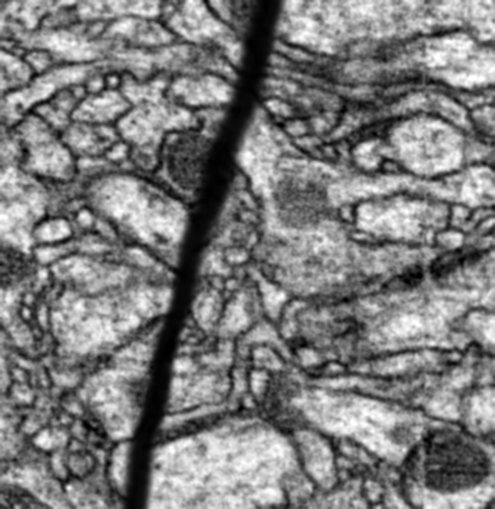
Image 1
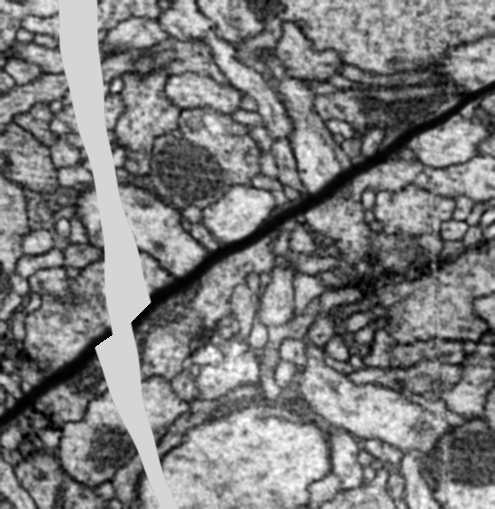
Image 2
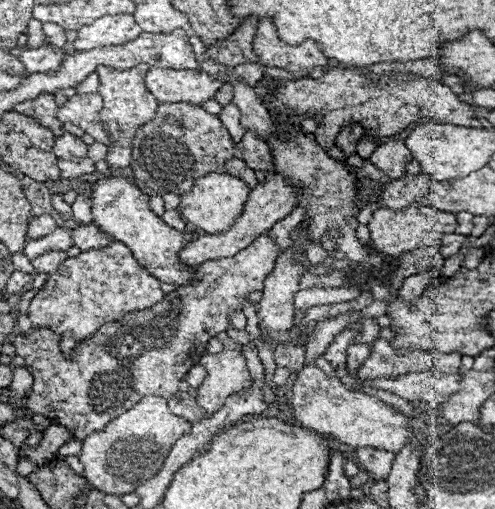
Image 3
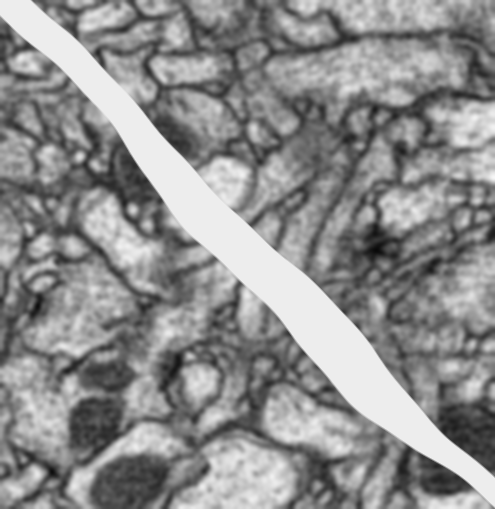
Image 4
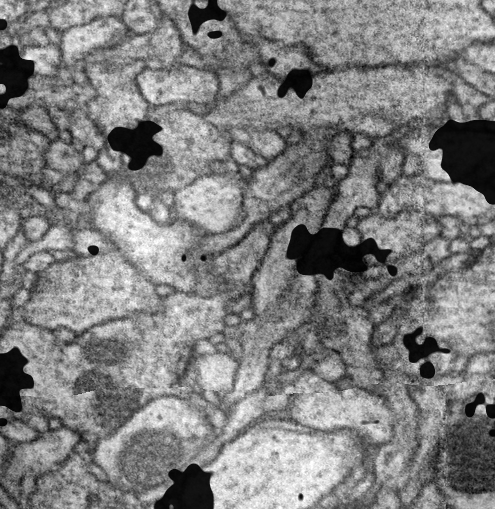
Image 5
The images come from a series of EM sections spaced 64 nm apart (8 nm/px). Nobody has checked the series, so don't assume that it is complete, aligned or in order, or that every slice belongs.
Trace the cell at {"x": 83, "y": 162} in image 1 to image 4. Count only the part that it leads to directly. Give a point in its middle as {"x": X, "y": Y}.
{"x": 47, "y": 180}

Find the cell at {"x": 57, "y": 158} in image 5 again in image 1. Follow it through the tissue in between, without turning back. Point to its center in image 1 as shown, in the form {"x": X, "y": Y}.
{"x": 80, "y": 137}

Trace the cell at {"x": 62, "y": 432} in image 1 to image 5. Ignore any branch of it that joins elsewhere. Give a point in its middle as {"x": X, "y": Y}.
{"x": 16, "y": 431}

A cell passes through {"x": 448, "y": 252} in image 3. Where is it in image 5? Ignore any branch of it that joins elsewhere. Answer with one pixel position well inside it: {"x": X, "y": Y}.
{"x": 438, "y": 252}

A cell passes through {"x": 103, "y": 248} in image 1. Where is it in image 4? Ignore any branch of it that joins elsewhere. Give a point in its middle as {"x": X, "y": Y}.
{"x": 70, "y": 246}

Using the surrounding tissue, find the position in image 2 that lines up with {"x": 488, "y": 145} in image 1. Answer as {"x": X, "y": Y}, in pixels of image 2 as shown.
{"x": 493, "y": 135}

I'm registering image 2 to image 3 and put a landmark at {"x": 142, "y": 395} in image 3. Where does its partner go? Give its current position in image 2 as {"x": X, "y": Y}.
{"x": 147, "y": 374}

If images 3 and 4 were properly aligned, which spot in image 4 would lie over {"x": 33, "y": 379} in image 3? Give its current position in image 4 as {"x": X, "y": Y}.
{"x": 16, "y": 411}

